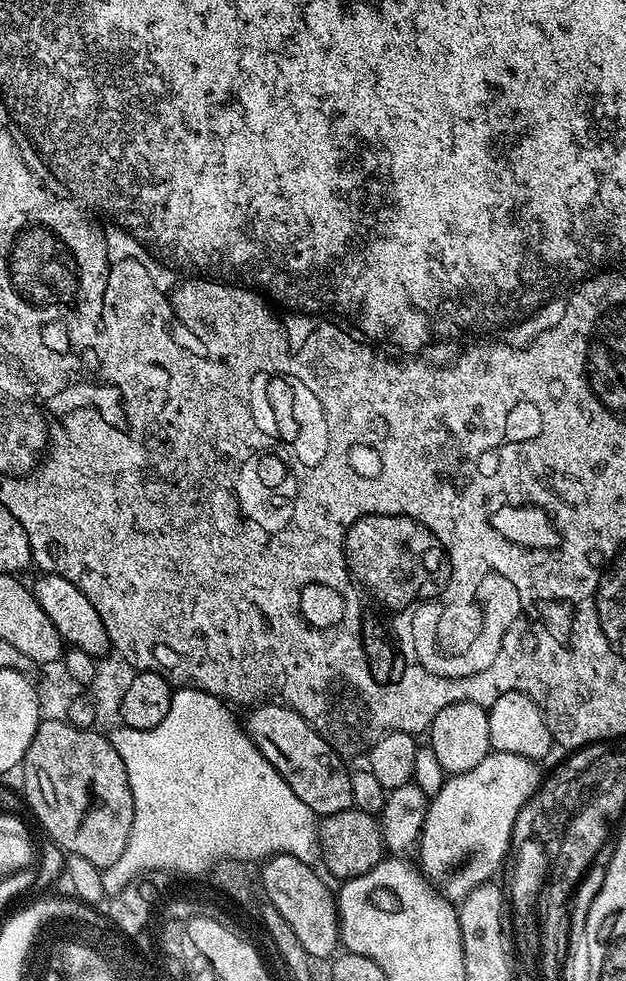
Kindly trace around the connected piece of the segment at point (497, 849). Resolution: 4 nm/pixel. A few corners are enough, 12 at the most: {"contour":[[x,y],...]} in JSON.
{"contour":[[489,751],[431,797],[418,867],[449,902],[500,868],[537,761]]}

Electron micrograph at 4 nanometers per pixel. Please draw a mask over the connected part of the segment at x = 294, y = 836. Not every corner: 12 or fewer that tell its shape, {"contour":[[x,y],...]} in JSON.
{"contour":[[173,691],[158,726],[107,733],[134,798],[104,889],[206,867],[319,865],[315,812],[225,701]]}

